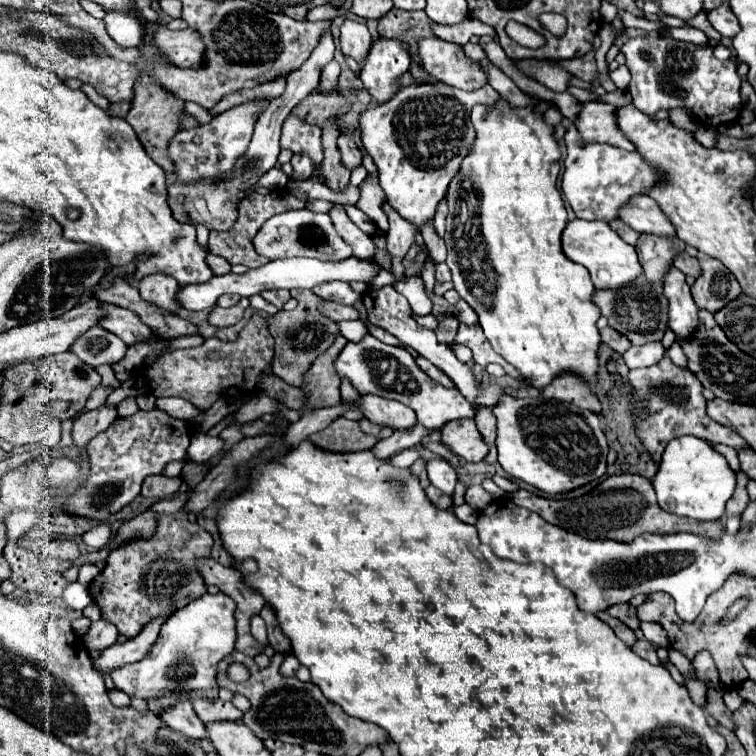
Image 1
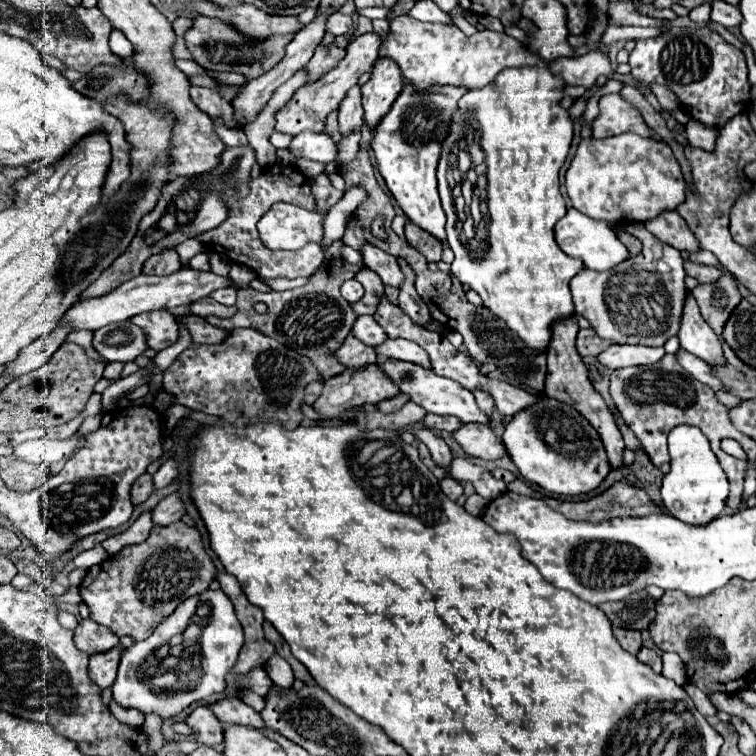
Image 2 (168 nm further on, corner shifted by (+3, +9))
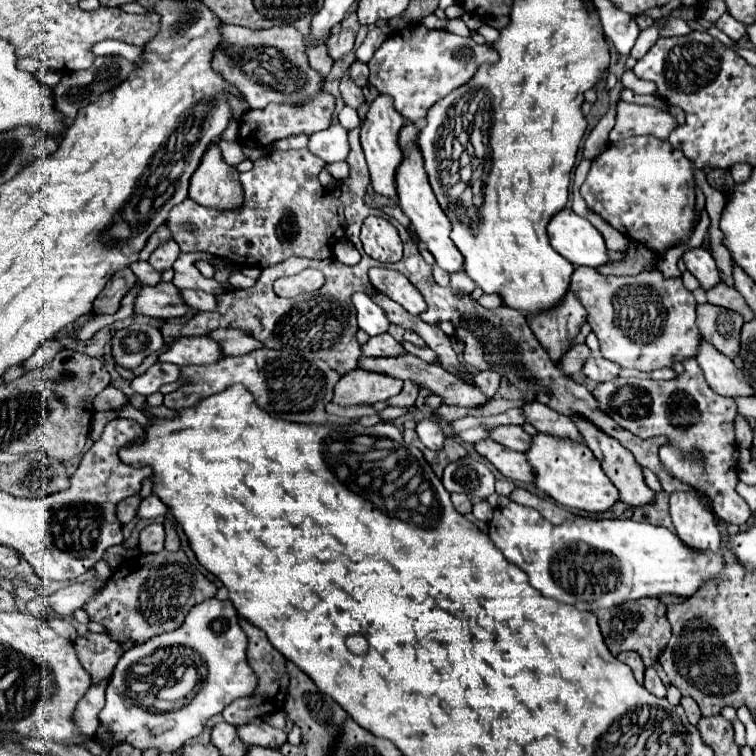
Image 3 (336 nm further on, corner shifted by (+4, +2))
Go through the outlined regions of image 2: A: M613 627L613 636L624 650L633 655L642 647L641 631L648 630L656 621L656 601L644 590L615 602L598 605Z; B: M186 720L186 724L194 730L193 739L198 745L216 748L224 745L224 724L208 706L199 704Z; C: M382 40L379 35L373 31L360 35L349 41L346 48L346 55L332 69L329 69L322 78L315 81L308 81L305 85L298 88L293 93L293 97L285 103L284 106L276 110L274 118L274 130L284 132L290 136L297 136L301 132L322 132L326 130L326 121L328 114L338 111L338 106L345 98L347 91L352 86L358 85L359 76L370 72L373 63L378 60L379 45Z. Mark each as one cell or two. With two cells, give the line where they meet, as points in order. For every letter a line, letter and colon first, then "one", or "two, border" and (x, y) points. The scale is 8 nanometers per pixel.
A: two, border (613, 628), (634, 629), (639, 633)
B: one
C: one

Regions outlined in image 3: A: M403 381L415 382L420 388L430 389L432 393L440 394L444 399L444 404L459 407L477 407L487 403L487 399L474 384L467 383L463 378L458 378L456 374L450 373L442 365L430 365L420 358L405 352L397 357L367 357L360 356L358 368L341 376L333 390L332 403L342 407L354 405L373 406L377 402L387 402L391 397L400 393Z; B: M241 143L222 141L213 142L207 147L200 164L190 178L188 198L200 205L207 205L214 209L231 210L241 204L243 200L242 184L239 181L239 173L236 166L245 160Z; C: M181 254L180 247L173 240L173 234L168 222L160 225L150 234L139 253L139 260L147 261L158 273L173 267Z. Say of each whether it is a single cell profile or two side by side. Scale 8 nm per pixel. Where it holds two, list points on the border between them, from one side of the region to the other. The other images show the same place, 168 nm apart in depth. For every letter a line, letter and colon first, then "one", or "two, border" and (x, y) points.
A: two, border (358, 368), (382, 372), (399, 378), (402, 381)
B: two, border (219, 142), (219, 149), (223, 157), (235, 166)
C: two, border (172, 240), (165, 240), (147, 260)

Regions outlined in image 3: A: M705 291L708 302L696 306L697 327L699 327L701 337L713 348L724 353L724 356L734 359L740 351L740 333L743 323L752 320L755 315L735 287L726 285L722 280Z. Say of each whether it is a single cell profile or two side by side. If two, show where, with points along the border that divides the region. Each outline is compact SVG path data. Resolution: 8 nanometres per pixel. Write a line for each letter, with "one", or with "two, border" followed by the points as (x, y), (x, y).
A: two, border (706, 302), (735, 310), (744, 322)

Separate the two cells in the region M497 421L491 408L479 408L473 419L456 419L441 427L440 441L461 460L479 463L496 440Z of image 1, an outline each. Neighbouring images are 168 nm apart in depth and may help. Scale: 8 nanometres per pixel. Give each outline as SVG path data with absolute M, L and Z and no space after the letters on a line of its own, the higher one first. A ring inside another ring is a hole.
M479 408L475 412L474 421L486 446L492 447L496 440L497 421L492 416L491 408Z
M456 419L441 427L440 441L461 460L479 463L489 453L473 419Z

